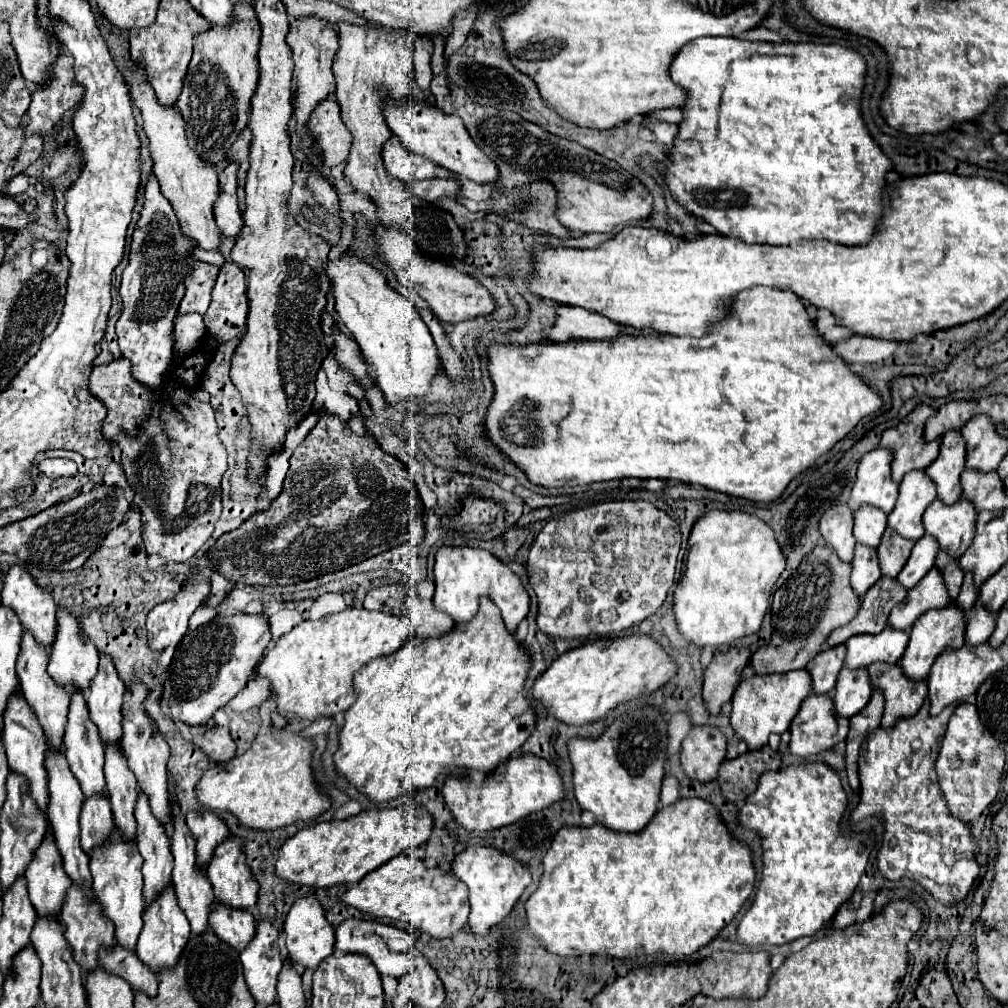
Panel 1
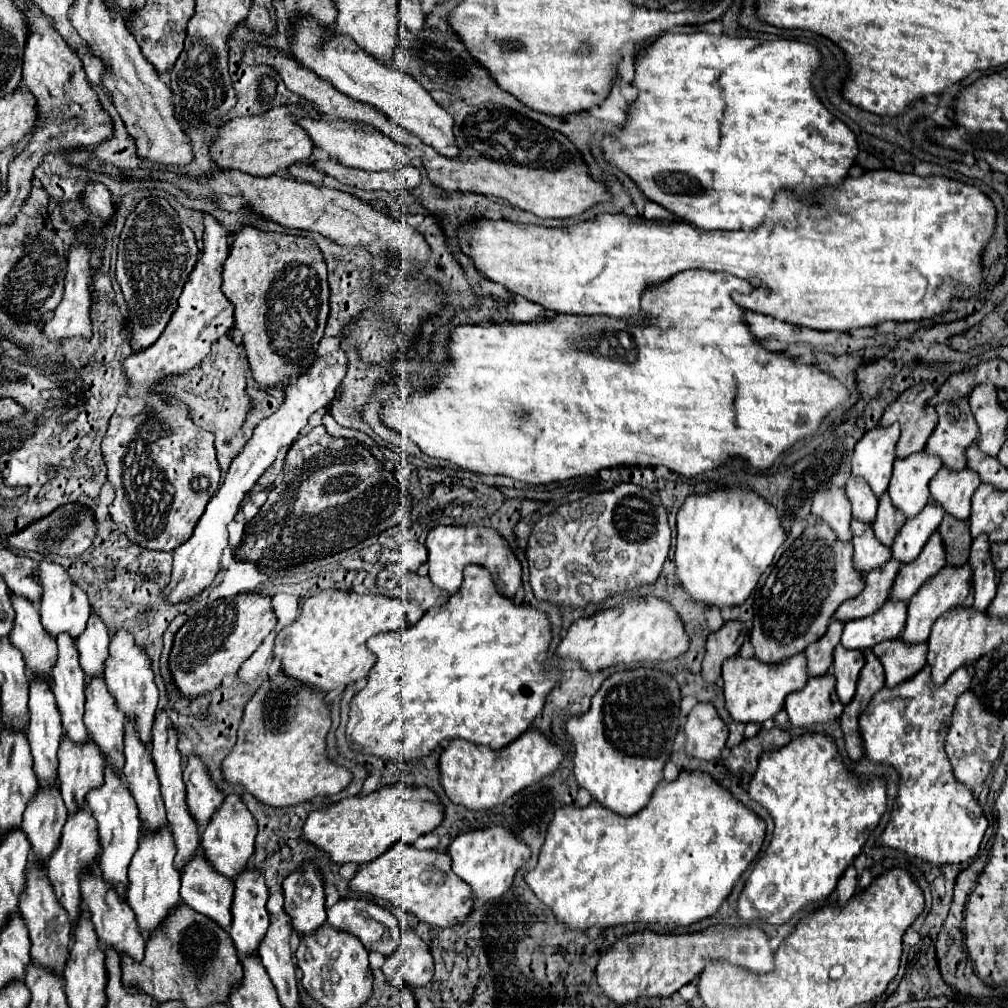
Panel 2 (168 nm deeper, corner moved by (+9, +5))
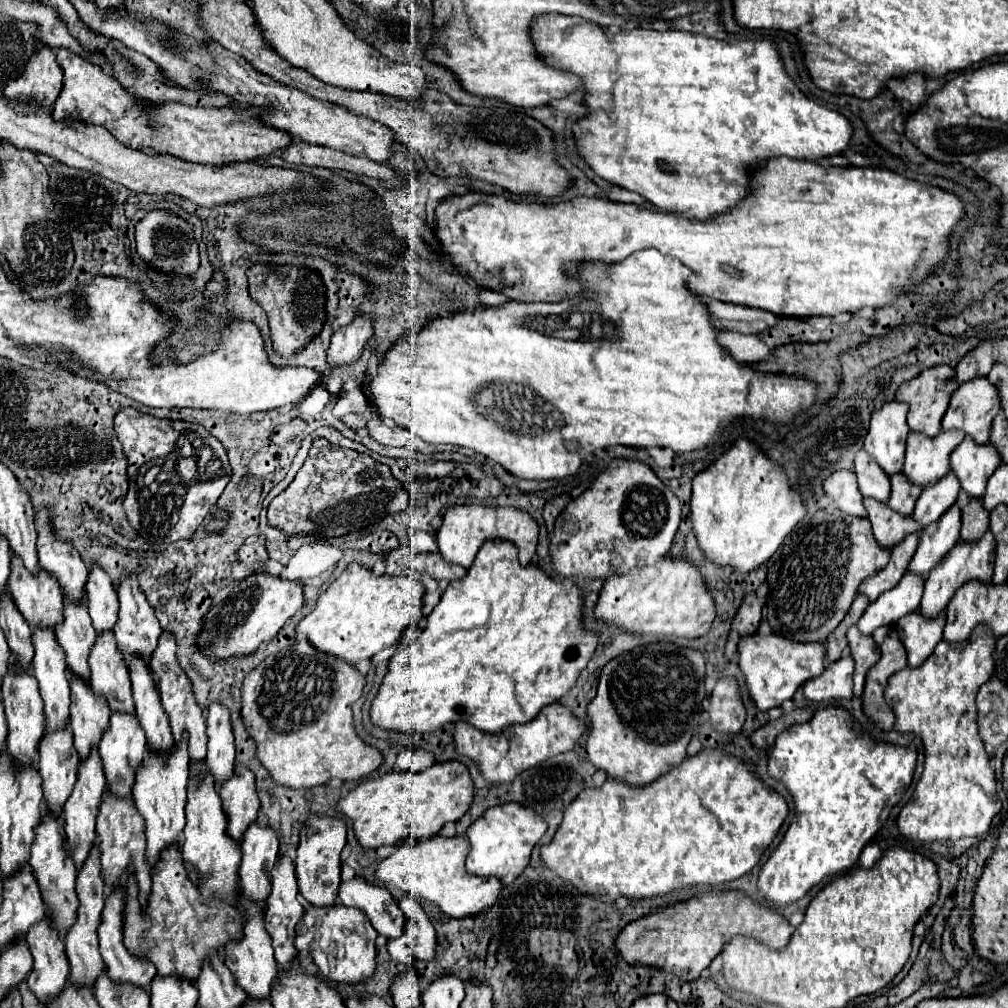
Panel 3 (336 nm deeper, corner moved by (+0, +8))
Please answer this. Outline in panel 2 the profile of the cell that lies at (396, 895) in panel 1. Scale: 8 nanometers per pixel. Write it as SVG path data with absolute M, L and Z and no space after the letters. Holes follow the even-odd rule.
M394 843L384 855L380 855L372 863L366 863L358 869L358 873L350 881L350 889L378 897L378 899L386 899L386 901L414 913L424 923L430 923L436 927L452 927L452 925L464 921L472 913L474 899L472 899L472 889L450 871L450 861L452 861L450 855L442 853L442 851L434 851L434 849L422 851L408 843Z

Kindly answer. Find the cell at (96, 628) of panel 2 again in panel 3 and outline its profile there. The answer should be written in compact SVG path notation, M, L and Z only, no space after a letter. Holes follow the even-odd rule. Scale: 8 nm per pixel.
M93 566L89 572L87 606L97 634L113 630L119 612L119 600L117 600L115 586L99 566Z

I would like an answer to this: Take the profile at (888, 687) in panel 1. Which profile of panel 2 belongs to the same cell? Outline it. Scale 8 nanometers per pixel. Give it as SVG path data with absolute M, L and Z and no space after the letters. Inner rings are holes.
M892 639L888 643L878 643L872 651L886 669L886 685L894 687L926 665L924 659L928 655L928 645L920 643L920 647L904 647L902 639Z

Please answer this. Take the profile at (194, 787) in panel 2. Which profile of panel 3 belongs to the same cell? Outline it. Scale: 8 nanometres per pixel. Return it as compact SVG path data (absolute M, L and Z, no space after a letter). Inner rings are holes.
M211 704L207 714L207 770L217 786L233 778L235 742L229 724L229 712L221 704Z

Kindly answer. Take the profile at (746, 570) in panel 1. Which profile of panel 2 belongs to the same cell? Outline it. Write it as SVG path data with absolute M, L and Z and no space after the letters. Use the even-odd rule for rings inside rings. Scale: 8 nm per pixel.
M746 485L718 489L706 495L688 495L678 511L676 523L676 567L684 589L706 605L726 607L740 605L748 599L762 571L772 563L776 549L786 541L786 531L776 515L776 509L756 491Z

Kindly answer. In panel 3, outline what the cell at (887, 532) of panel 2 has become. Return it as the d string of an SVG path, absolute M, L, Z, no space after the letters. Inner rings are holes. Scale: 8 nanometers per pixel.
M899 472L897 476L891 476L891 496L887 506L901 516L909 516L915 508L919 494L921 494L921 488L913 488L913 484L909 484L905 476L901 476Z

